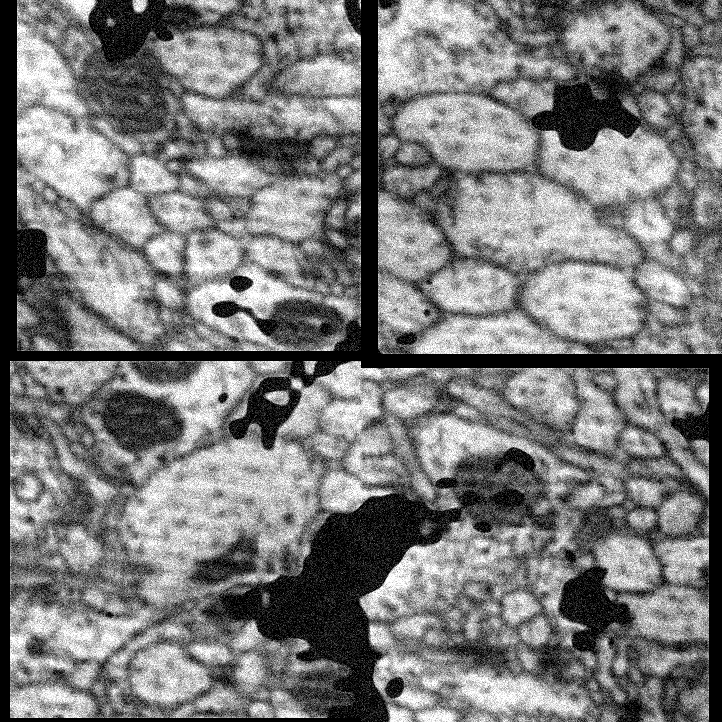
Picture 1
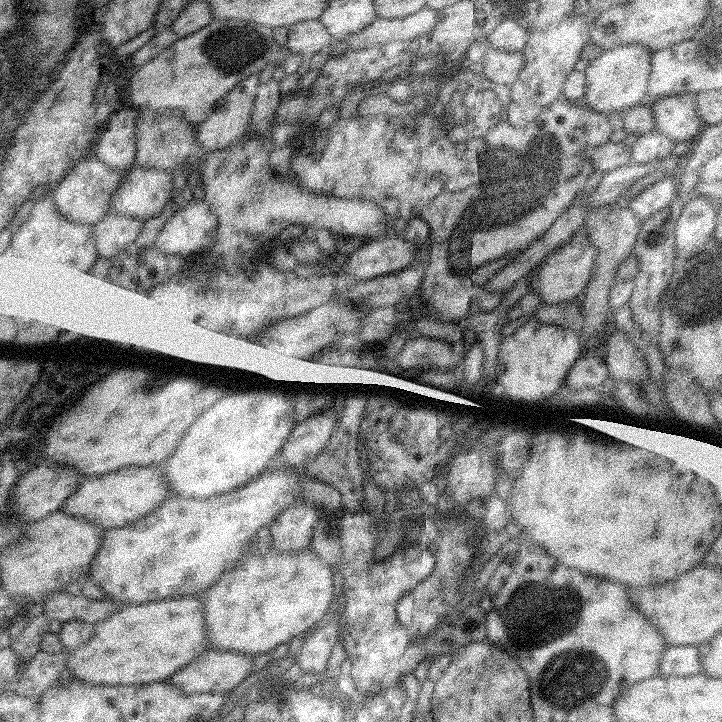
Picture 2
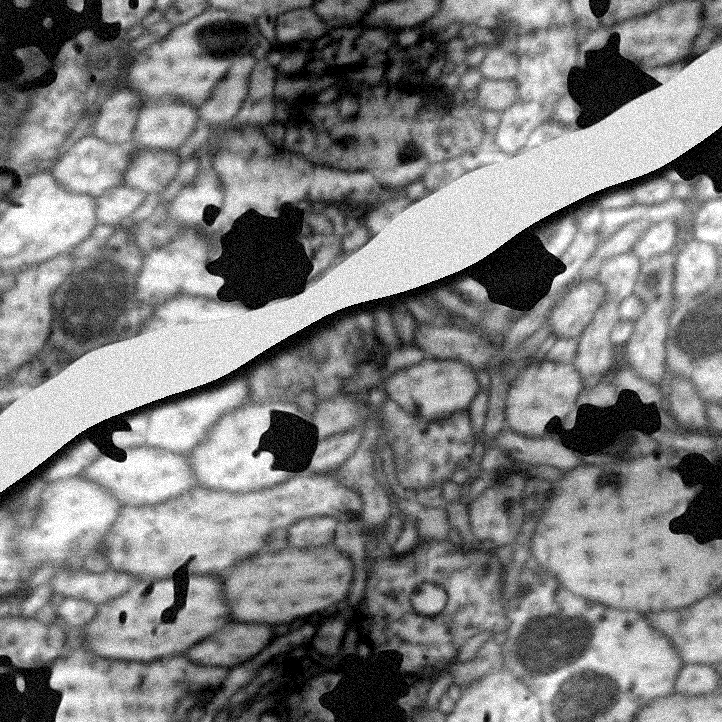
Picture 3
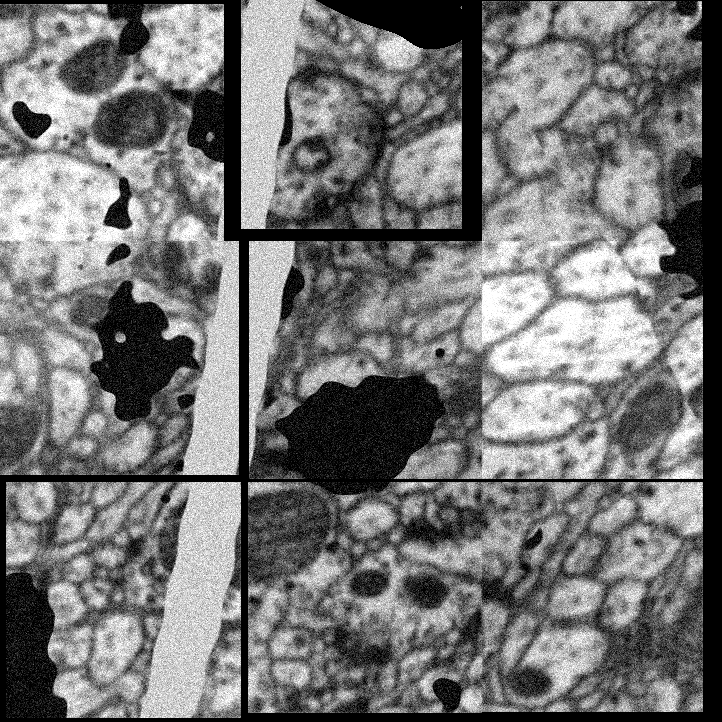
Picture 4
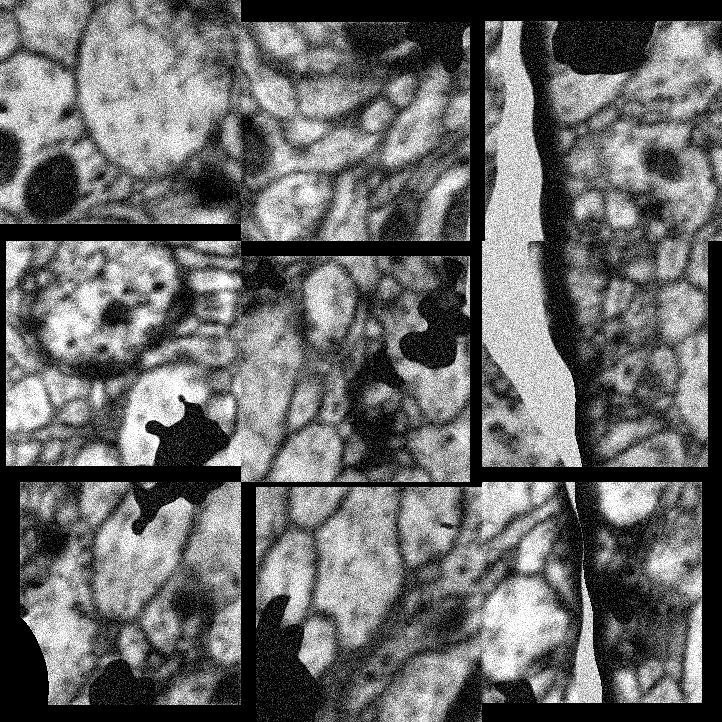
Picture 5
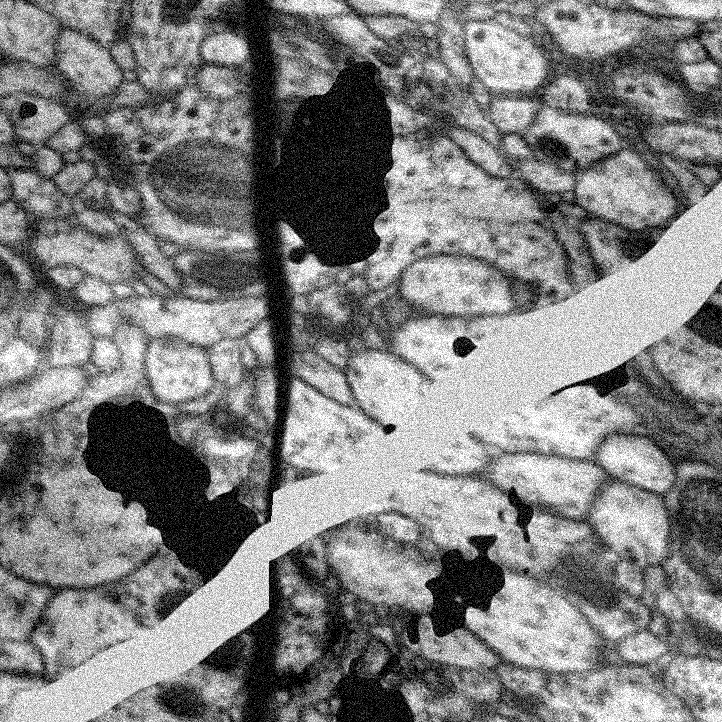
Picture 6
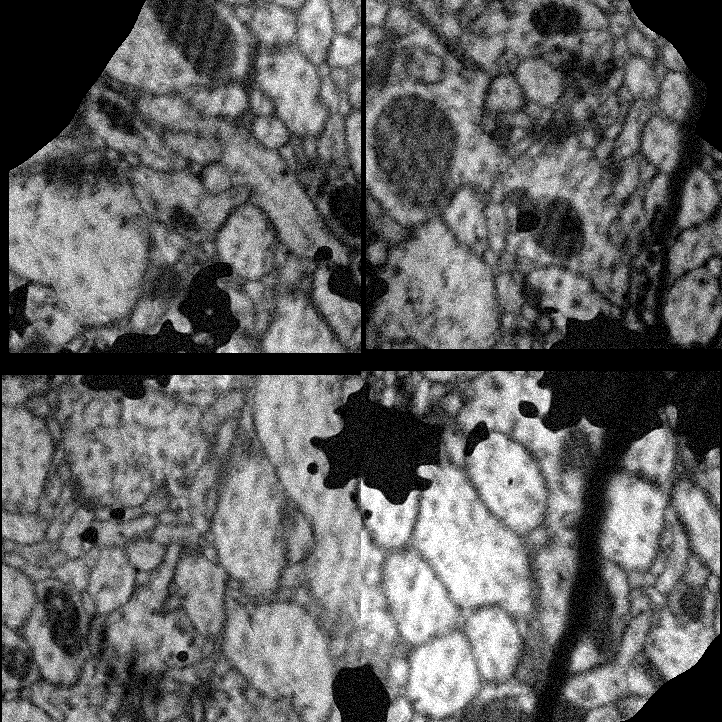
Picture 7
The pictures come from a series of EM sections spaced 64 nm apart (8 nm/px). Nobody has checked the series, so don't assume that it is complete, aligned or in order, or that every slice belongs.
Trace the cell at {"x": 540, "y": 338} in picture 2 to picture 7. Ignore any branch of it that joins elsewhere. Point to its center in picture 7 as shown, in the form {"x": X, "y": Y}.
{"x": 247, "y": 241}

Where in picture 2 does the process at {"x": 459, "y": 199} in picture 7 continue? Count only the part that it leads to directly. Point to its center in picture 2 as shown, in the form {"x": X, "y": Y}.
{"x": 385, "y": 255}

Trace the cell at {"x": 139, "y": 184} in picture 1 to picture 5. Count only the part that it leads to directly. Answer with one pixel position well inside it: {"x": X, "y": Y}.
{"x": 534, "y": 549}

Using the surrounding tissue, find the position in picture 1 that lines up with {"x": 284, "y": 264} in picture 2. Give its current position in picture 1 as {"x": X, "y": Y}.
{"x": 329, "y": 141}

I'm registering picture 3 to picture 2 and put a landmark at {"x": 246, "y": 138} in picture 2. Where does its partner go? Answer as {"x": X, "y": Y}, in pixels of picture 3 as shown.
{"x": 242, "y": 121}

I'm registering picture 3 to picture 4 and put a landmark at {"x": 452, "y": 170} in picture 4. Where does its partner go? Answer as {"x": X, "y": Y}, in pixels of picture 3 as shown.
{"x": 295, "y": 575}

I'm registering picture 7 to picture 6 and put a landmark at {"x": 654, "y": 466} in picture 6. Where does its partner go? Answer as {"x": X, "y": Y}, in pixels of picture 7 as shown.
{"x": 504, "y": 666}

